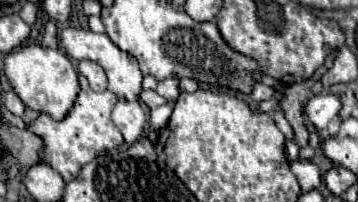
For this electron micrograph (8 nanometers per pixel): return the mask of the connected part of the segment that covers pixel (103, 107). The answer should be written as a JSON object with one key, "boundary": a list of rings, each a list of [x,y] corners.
{"boundary":[[[80,76],[78,82],[80,82],[78,98],[76,98],[72,110],[62,120],[52,120],[48,114],[40,114],[38,120],[30,126],[30,130],[40,136],[44,142],[43,161],[46,164],[52,164],[54,170],[66,182],[72,180],[74,176],[78,176],[82,166],[88,164],[90,160],[94,160],[102,150],[118,148],[124,142],[120,130],[114,126],[114,122],[110,118],[114,104],[116,104],[116,96],[110,90],[94,92],[88,86],[88,80],[84,76]]]}

